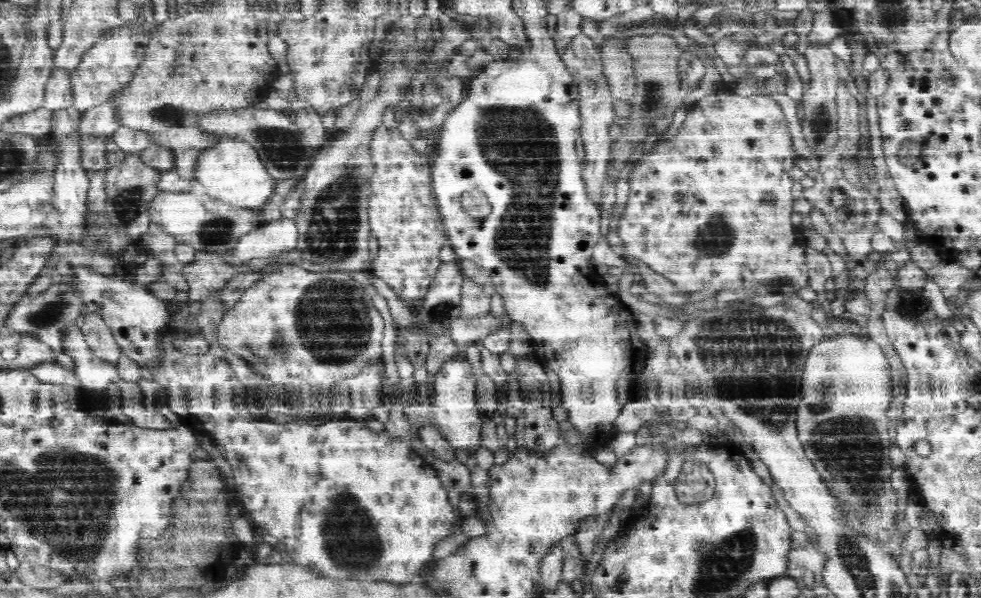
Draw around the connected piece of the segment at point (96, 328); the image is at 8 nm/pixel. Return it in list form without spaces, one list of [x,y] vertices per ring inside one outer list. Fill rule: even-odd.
[[[88,311],[84,316],[84,324],[80,329],[84,334],[84,338],[86,338],[86,343],[94,350],[94,354],[116,365],[122,353],[121,348],[114,339],[110,328],[106,328],[100,314],[92,314]]]

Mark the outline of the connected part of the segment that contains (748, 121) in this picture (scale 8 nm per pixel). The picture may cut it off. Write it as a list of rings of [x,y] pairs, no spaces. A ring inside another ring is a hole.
[[[717,92],[689,107],[684,128],[672,140],[661,140],[652,154],[641,156],[630,175],[630,204],[623,212],[617,230],[624,248],[636,260],[652,266],[656,272],[670,276],[678,286],[686,290],[698,290],[704,286],[728,288],[740,284],[766,282],[770,286],[780,284],[778,278],[794,280],[792,284],[806,286],[809,275],[806,266],[802,270],[790,270],[792,264],[800,268],[798,260],[780,260],[770,264],[768,258],[794,246],[796,232],[792,224],[792,178],[790,162],[796,154],[790,135],[784,108],[766,94],[738,94]],[[676,192],[686,194],[684,200],[676,198]]]

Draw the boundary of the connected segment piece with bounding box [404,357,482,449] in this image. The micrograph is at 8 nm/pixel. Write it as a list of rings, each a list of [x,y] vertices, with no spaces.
[[[452,358],[448,359],[441,371],[435,376],[432,383],[432,400],[434,405],[432,407],[424,407],[418,405],[420,396],[426,397],[428,394],[426,388],[417,389],[417,400],[412,400],[412,405],[404,409],[406,416],[410,422],[421,422],[425,424],[432,422],[436,424],[438,430],[445,438],[450,446],[455,449],[459,448],[478,448],[480,442],[480,431],[482,428],[482,416],[480,410],[476,407],[476,379],[472,373],[471,365],[466,358]]]

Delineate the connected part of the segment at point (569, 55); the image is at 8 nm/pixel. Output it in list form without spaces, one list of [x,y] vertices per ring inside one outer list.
[[[584,33],[576,34],[561,54],[568,71],[572,75],[578,89],[579,116],[581,119],[579,134],[584,142],[584,161],[579,162],[580,175],[586,198],[596,207],[602,204],[604,180],[607,178],[609,160],[611,159],[610,146],[613,142],[609,136],[609,127],[614,124],[615,118],[612,102],[613,96],[603,75],[601,51],[599,43]]]

